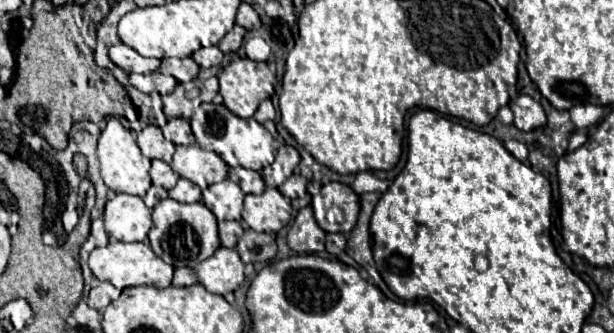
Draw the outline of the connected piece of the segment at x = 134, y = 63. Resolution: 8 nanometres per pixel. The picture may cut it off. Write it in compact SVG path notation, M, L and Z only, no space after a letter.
M124 43L112 45L110 57L112 57L112 61L114 61L116 65L120 65L120 69L124 69L126 73L152 73L152 71L158 71L158 67L160 67L160 59L142 57L142 55L138 55L132 47L128 47L128 45L124 45Z

